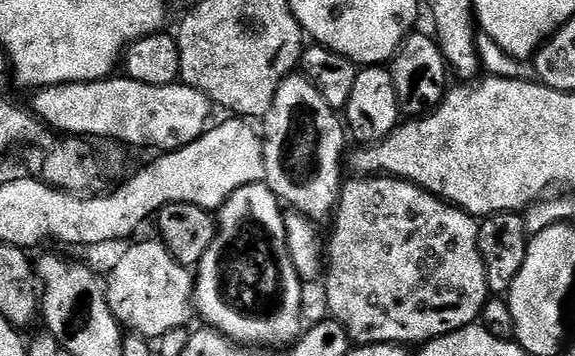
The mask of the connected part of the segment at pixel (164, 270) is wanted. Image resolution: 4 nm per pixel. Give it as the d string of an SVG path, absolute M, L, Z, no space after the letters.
M160 240L136 242L130 250L123 251L121 259L114 264L105 282L105 299L121 327L156 340L188 324L193 314L195 274L190 267L176 262Z

